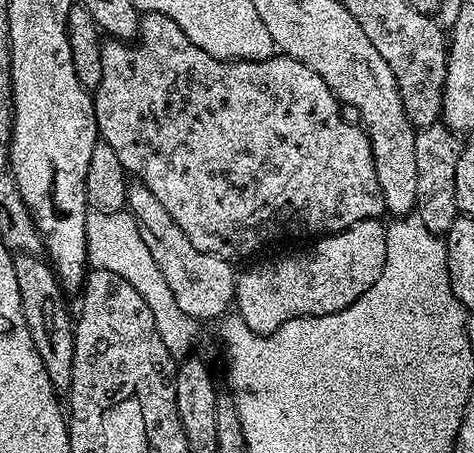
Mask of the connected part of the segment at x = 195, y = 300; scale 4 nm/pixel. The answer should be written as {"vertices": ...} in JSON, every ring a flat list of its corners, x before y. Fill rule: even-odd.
{"vertices":[[139,181,128,184,127,210,136,218,138,229,142,233,142,241,146,241,146,249,150,249,158,269,162,269,162,277,166,277,166,285,170,285,170,293,174,293,174,301,178,301,178,309,191,319,216,319,219,315,227,316,236,298,237,272,232,272,233,264,217,255,204,255,178,229,174,217,166,213,166,209]]}

